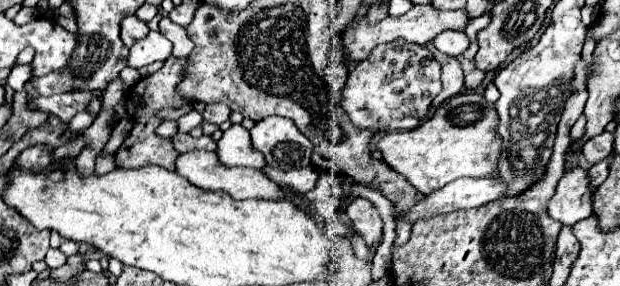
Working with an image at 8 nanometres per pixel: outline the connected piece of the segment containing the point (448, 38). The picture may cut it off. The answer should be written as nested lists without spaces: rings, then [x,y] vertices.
[[[445,30],[445,32],[441,32],[439,36],[435,36],[435,38],[431,40],[431,44],[433,44],[439,52],[443,52],[443,54],[447,54],[447,56],[459,56],[459,54],[463,54],[463,52],[469,48],[469,38],[467,38],[465,32]]]

